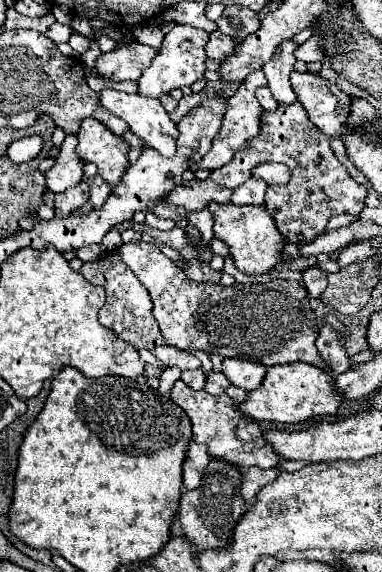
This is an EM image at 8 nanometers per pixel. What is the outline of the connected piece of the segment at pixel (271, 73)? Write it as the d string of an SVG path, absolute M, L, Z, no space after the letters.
M283 41L273 59L269 63L263 65L263 73L267 77L267 87L271 89L273 97L279 101L279 103L285 103L285 105L291 105L297 101L295 97L295 91L291 87L291 81L289 81L289 75L293 71L293 63L295 63L295 55L293 51L297 49L297 43L293 41Z

